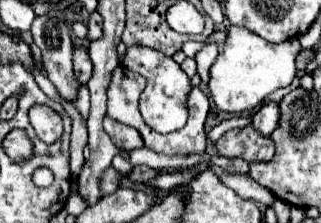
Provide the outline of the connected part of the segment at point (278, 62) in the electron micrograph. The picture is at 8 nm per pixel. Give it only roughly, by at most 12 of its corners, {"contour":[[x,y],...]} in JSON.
{"contour":[[228,28],[208,90],[242,114],[292,84],[298,38]]}

